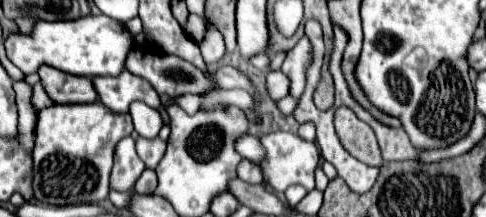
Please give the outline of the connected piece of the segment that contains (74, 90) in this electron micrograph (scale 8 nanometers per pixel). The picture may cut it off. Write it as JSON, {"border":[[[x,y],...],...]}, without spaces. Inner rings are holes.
{"border":[[[40,66],[38,76],[46,94],[56,104],[86,104],[98,100],[98,94],[94,94],[90,78],[70,76],[48,66]]]}

